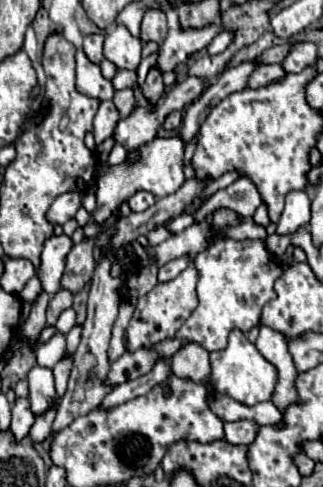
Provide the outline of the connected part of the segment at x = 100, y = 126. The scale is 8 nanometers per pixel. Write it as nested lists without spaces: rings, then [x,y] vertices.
[[[112,100],[108,102],[100,102],[100,108],[94,116],[94,138],[96,138],[96,146],[100,146],[106,138],[110,138],[114,134],[114,128],[118,124],[118,110],[114,106]]]

